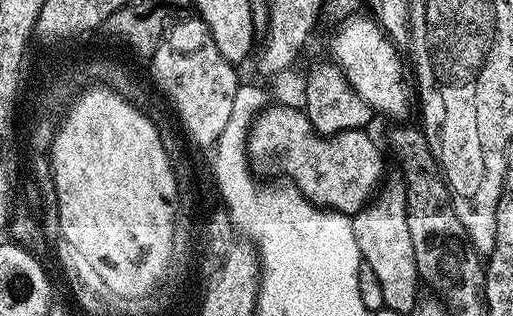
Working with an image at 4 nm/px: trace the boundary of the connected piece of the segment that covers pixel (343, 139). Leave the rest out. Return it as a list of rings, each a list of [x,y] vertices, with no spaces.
[[[276,103],[264,107],[250,121],[247,159],[256,177],[284,176],[284,181],[298,188],[311,204],[332,212],[354,214],[372,199],[384,175],[383,156],[367,134],[354,128],[322,136],[311,125],[306,111]]]

